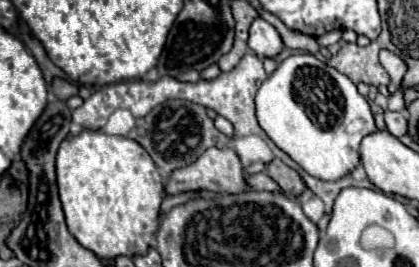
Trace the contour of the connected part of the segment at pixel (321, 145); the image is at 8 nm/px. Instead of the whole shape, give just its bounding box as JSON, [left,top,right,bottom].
[255,53,377,181]

